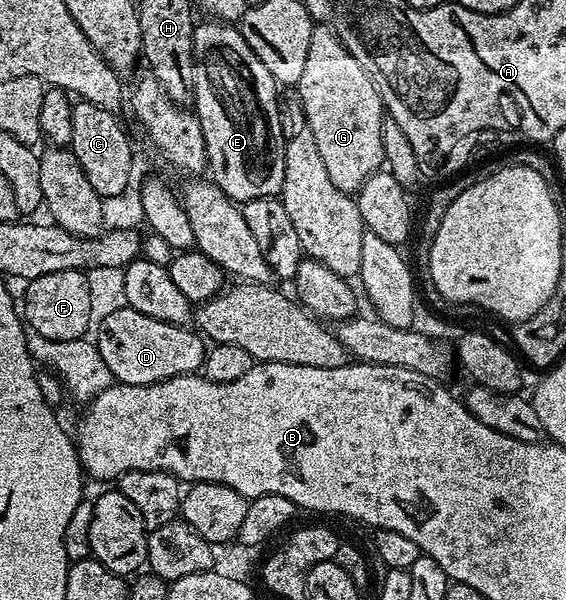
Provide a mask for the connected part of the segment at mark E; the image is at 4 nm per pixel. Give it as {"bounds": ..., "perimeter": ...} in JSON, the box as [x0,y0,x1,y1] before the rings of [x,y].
{"bounds":[192,18,288,202],"perimeter":[[[206,18],[203,21],[203,24],[201,21],[195,23],[194,26],[194,99],[192,108],[200,122],[200,130],[204,134],[209,175],[214,183],[218,185],[218,188],[224,190],[226,197],[235,202],[245,202],[256,198],[264,198],[265,196],[277,197],[284,186],[284,150],[288,139],[287,133],[285,131],[282,133],[282,112],[278,109],[280,85],[277,80],[272,78],[272,74],[268,74],[264,62],[260,62],[260,58],[256,58],[256,54],[248,46],[248,42],[244,42],[241,27],[213,18]]]}

